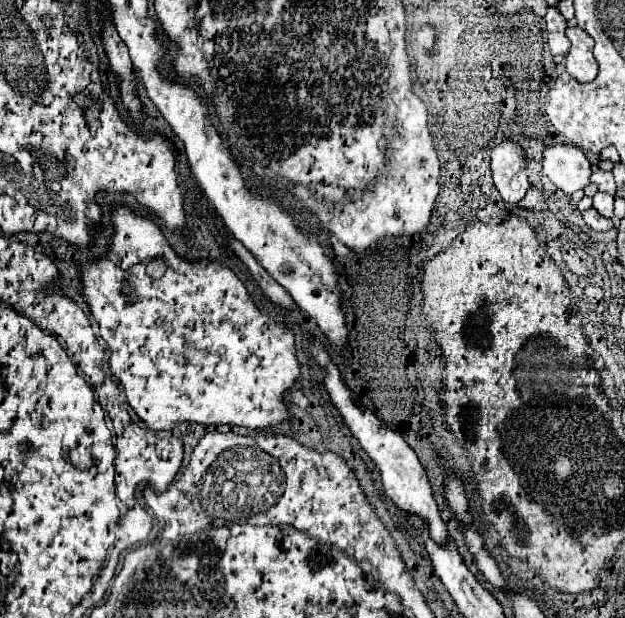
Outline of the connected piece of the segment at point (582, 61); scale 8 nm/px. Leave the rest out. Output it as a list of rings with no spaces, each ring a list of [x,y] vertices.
[[[568,27],[566,29],[566,37],[572,43],[572,49],[566,57],[566,71],[576,77],[580,83],[590,83],[594,81],[596,73],[598,73],[598,63],[592,55],[594,49],[594,39],[584,33],[578,27]]]

